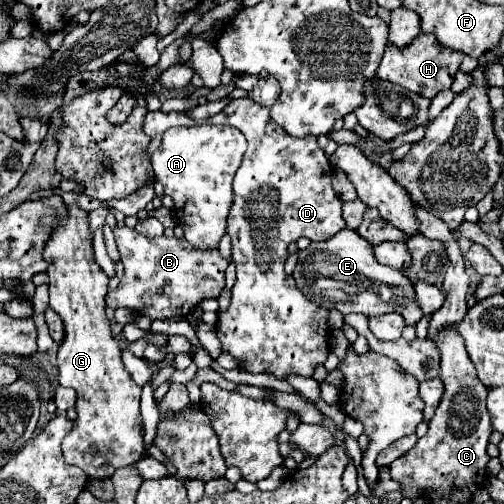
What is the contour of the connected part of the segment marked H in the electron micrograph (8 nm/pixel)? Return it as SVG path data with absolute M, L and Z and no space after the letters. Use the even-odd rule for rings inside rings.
M419 33L409 45L405 47L397 47L387 43L381 65L377 69L377 77L379 79L387 79L391 83L401 85L403 89L415 91L423 97L435 97L439 91L445 91L451 87L455 73L459 71L459 65L463 61L465 53L463 51L453 51L449 47L443 47L433 33Z

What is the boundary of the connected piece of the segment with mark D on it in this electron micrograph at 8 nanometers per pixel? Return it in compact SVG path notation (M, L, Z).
M249 97L231 99L229 105L217 115L205 119L203 123L225 123L235 125L243 135L247 135L249 149L241 167L233 179L233 205L227 217L227 235L233 245L233 263L237 267L237 281L231 289L231 305L225 311L219 311L219 319L215 325L217 337L221 341L221 349L231 353L243 369L251 373L273 373L279 379L285 379L289 373L311 377L313 367L325 363L329 345L329 329L327 329L327 309L311 303L295 285L293 277L283 271L283 263L287 259L289 243L299 237L307 237L311 241L323 241L333 237L337 231L345 227L345 219L341 215L341 199L335 195L331 187L331 163L327 155L319 149L317 137L291 137L281 125L271 119L269 107L255 105Z

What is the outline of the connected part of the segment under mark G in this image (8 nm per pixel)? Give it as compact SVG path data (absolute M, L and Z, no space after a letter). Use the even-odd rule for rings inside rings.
M77 205L69 207L67 219L51 233L45 245L45 261L49 263L49 307L59 313L65 323L65 337L59 345L59 383L73 387L79 393L75 429L63 441L63 457L67 463L81 467L89 477L105 479L111 469L127 467L141 459L141 387L135 385L121 363L121 347L111 335L109 321L105 317L107 275L93 259L91 231L87 225L87 213ZM89 445L97 445L97 453L91 461L85 461ZM103 463L109 467L103 469Z

